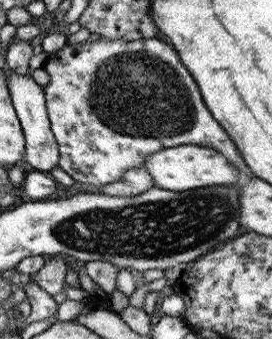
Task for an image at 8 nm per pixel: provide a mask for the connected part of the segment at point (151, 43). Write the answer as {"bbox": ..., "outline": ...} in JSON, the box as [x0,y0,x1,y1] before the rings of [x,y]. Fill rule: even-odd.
{"bbox":[41,37,253,188],"outline":[[[162,37],[140,38],[140,40],[124,42],[124,40],[104,40],[104,38],[98,38],[98,40],[90,40],[90,42],[86,40],[86,42],[76,44],[76,46],[70,46],[70,44],[65,43],[60,50],[56,50],[56,52],[46,57],[41,68],[44,69],[49,76],[48,85],[43,87],[42,92],[44,94],[44,103],[49,120],[49,127],[57,142],[56,145],[59,152],[58,167],[66,172],[75,183],[79,182],[86,186],[92,185],[100,188],[103,184],[118,181],[126,170],[142,166],[144,160],[146,160],[146,156],[149,154],[163,148],[184,144],[195,144],[196,146],[203,146],[204,148],[213,148],[220,154],[226,156],[226,161],[228,161],[230,165],[234,165],[242,174],[253,176],[246,164],[242,162],[240,151],[236,148],[236,145],[233,144],[228,133],[214,120],[214,117],[206,108],[201,100],[201,96],[192,75],[180,63],[177,53],[173,50],[173,47],[168,44],[166,39]]]}

